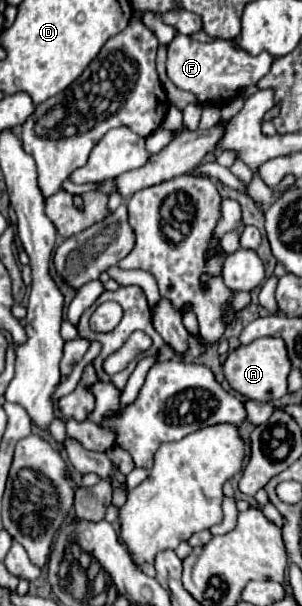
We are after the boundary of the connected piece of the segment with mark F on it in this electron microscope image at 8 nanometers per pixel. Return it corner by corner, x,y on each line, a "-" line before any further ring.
177,33
175,39
167,45
167,77
175,87
191,91
199,97
201,103
223,105
237,97
245,87
255,85
265,73
269,73
275,57
269,53
249,55
247,51
233,49
230,40
216,39
202,43
191,39
189,35

